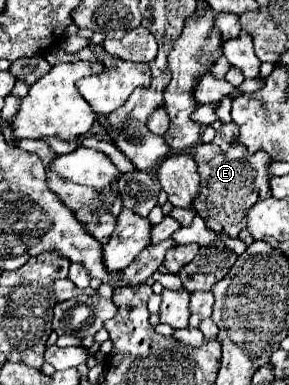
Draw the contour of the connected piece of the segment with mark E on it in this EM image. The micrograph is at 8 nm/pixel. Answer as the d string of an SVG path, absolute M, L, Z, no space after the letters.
M233 123L222 124L217 129L213 143L199 143L193 151L193 157L201 175L201 193L193 201L193 211L205 221L209 229L221 235L237 237L247 225L249 209L259 201L267 199L269 193L269 165L271 157L265 151L249 153L238 141L239 128Z

